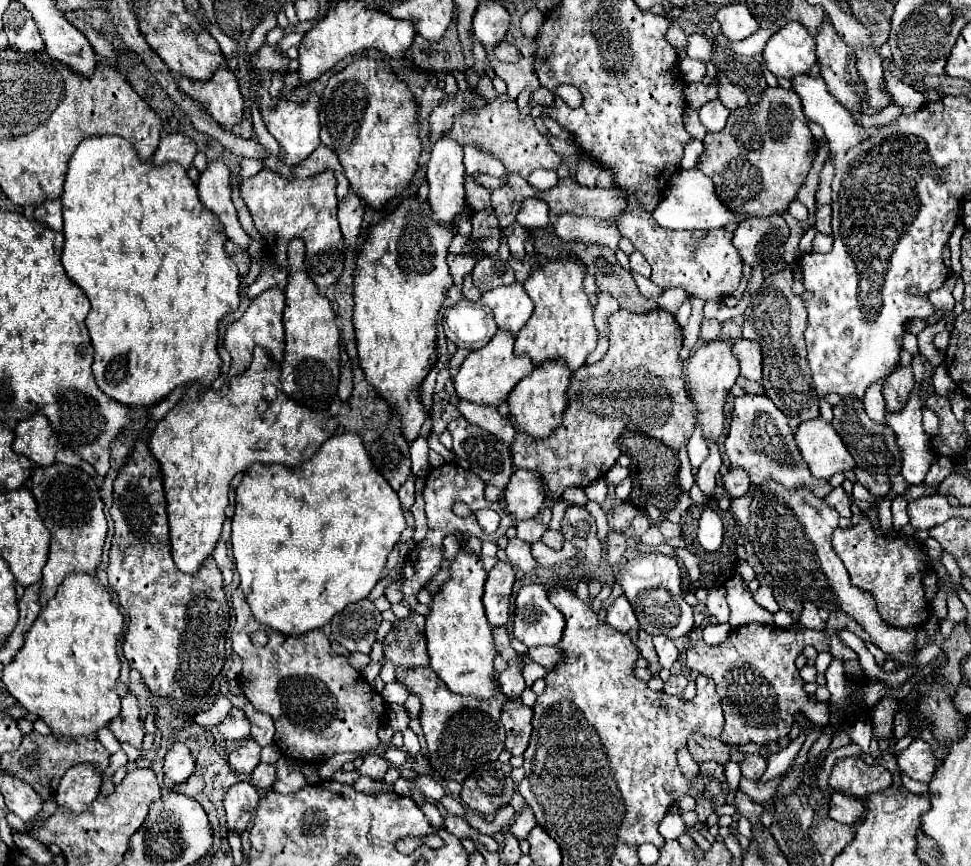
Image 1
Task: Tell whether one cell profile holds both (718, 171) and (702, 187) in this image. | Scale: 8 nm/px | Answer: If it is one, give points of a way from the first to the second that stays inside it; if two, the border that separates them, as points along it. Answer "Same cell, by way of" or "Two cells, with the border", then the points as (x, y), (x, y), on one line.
Two cells, with the border (697, 168), (707, 175), (708, 178), (712, 179), (712, 182), (715, 184), (716, 196), (721, 198), (724, 206), (728, 210), (735, 211)

